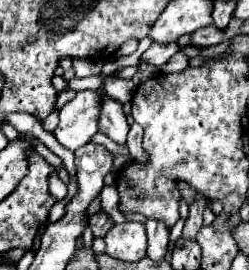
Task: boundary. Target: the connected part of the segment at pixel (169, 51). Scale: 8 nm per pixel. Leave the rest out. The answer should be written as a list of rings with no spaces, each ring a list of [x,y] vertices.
[[[172,41],[172,43],[152,43],[150,51],[146,51],[146,53],[142,55],[142,59],[160,67],[160,65],[164,65],[176,51],[178,51],[178,43],[174,43],[174,41]]]

